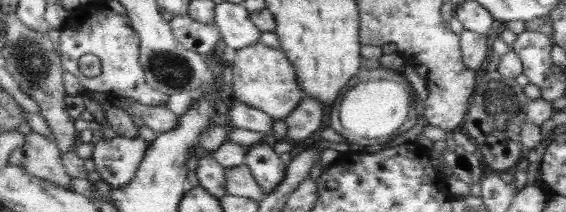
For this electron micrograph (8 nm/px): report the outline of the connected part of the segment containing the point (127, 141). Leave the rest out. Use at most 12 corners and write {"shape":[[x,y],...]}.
{"shape":[[144,138],[94,142],[90,162],[112,188],[134,180]]}

